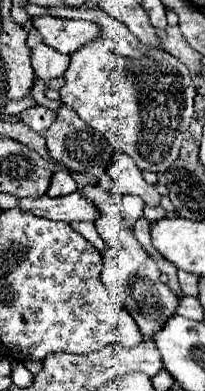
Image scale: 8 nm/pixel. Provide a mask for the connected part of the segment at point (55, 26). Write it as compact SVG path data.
M54 16L34 18L32 26L42 36L44 44L62 54L76 52L78 48L82 48L86 42L92 42L100 34L100 28L94 22L54 18Z

